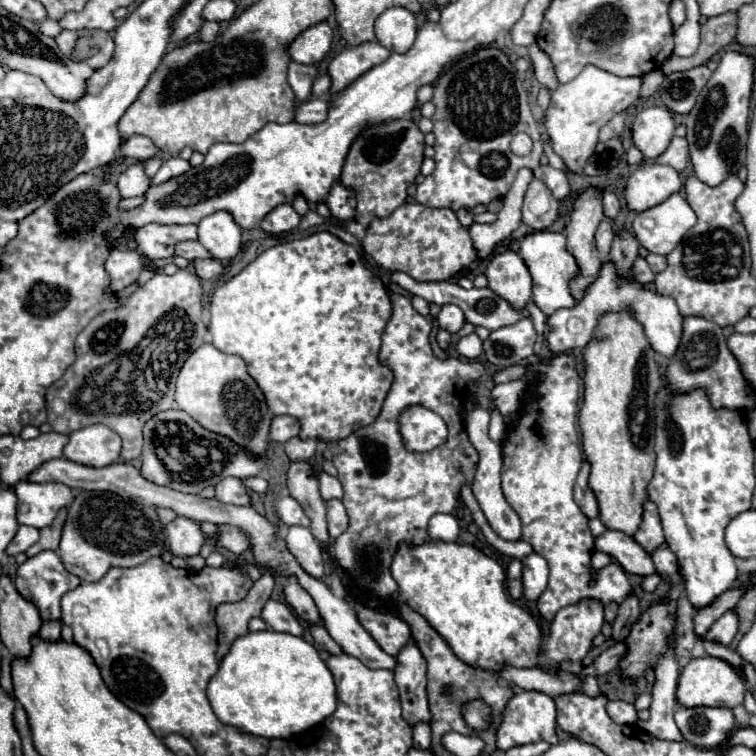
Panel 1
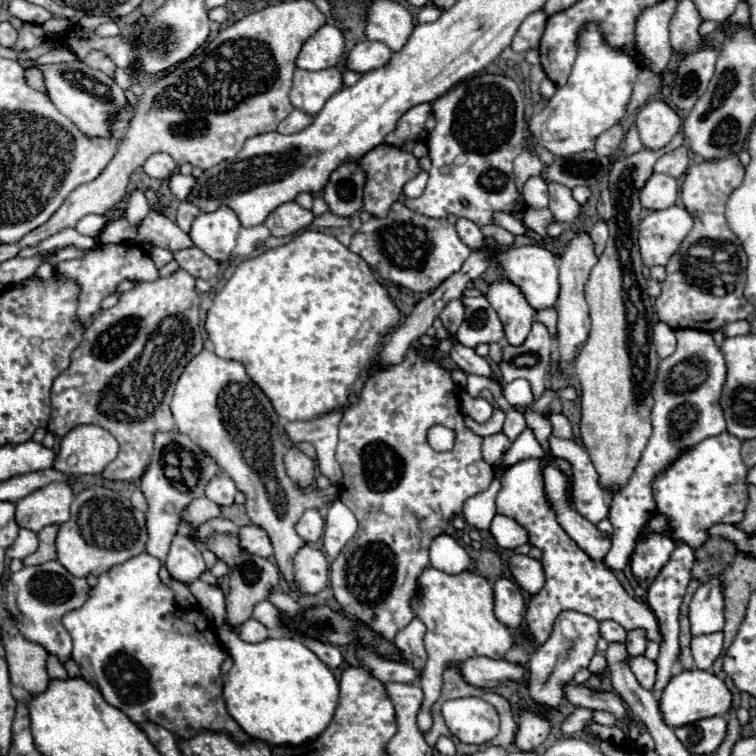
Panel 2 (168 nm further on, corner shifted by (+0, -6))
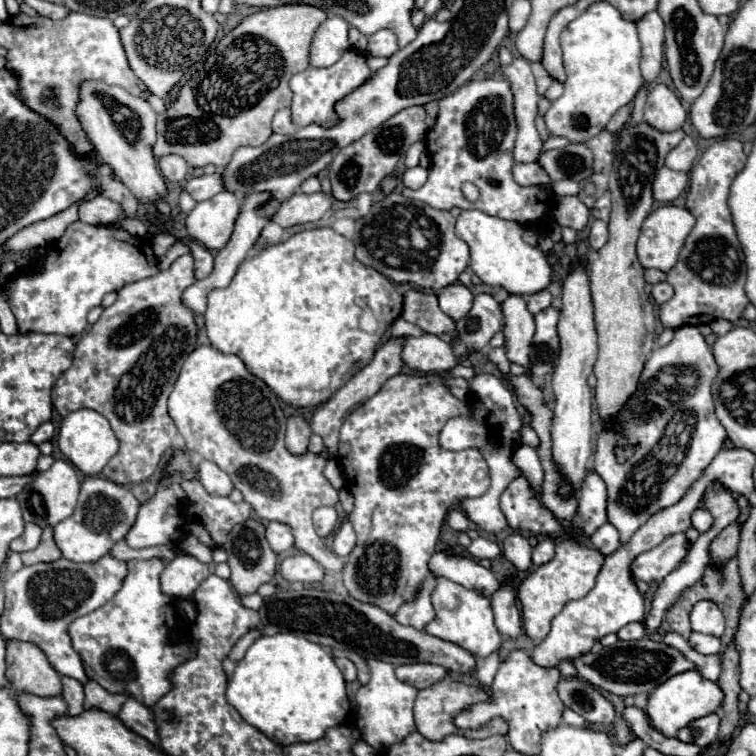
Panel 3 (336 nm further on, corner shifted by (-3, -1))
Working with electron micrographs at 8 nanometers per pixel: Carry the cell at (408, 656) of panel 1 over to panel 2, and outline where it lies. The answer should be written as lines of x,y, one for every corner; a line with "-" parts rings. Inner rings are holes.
414,618
404,630
400,630
394,638
394,644
396,648
400,650
402,658
412,666
416,668
418,672
422,672
422,668
426,666
426,660
428,660
428,654
424,650
424,632
426,632
426,626

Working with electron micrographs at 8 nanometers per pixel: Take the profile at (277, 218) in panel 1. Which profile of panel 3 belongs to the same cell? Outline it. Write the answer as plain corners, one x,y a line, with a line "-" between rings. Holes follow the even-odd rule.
317,191
313,195
295,193
293,197
281,203
273,221
285,229
301,223
319,221
331,209
331,201
333,201
333,195
323,191

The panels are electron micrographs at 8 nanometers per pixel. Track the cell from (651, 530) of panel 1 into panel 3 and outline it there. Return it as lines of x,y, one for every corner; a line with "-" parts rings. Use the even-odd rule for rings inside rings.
685,533
669,535
663,543
657,547
641,553
635,557
631,565
631,573
635,579
641,579
645,583
661,583
667,573
671,573
687,555
691,543
685,537

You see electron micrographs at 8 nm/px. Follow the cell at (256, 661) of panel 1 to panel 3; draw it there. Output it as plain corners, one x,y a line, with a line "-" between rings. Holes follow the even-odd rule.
261,635
249,649
247,655
237,663
235,673
227,687
227,701
239,711
239,715
253,727
257,727
263,735
279,745
293,743
311,743
325,737
327,729
343,725
349,717
351,703
345,691
345,679
333,657
307,639
299,639
297,635

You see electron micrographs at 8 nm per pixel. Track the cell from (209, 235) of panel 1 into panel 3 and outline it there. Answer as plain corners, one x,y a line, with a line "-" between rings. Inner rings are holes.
221,191
215,197
197,203
187,215
187,233
193,241
211,251
219,251
231,237
231,227
239,215
239,199
231,191

